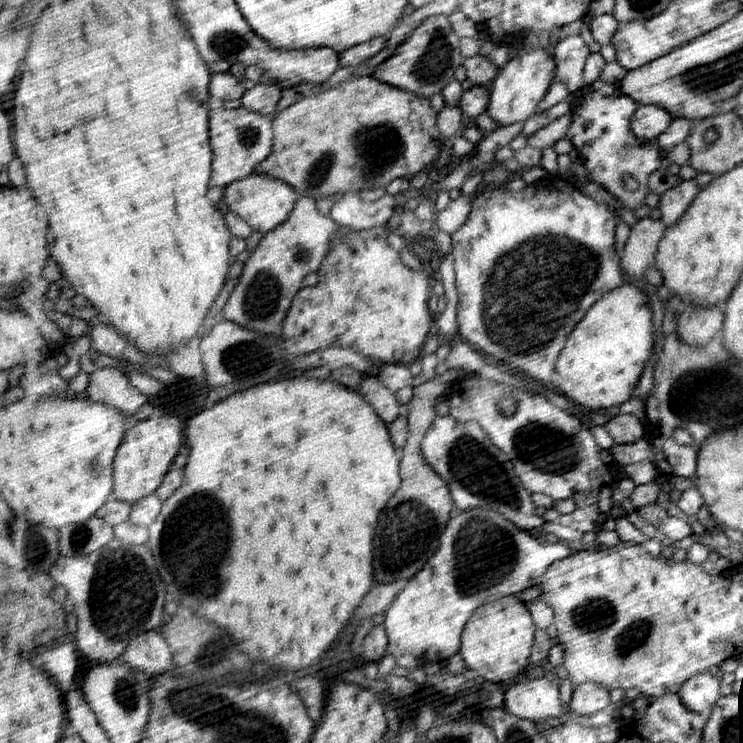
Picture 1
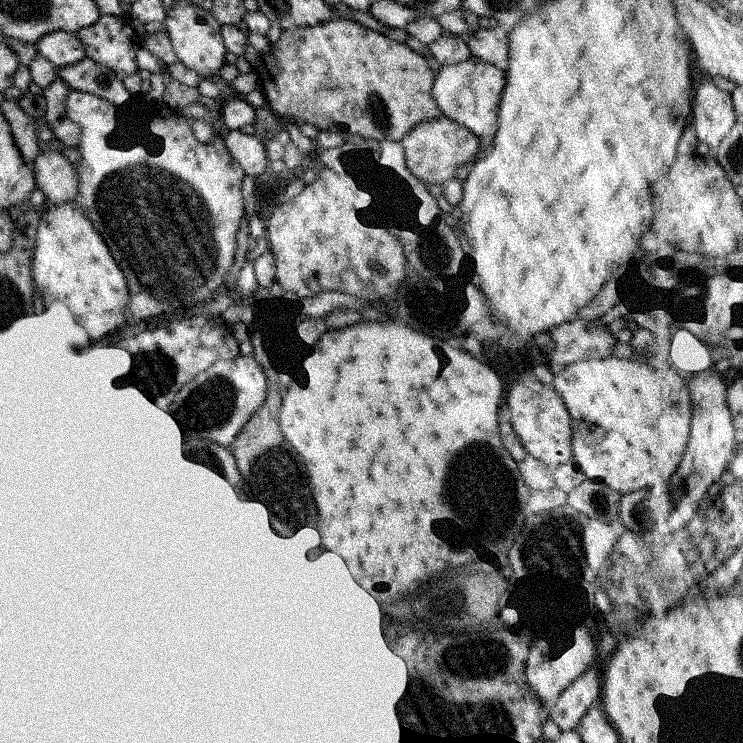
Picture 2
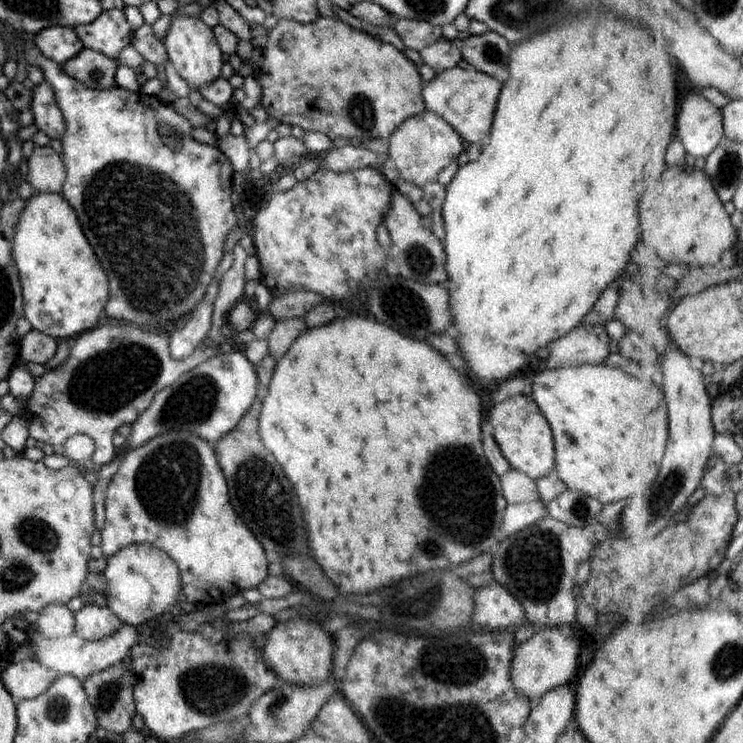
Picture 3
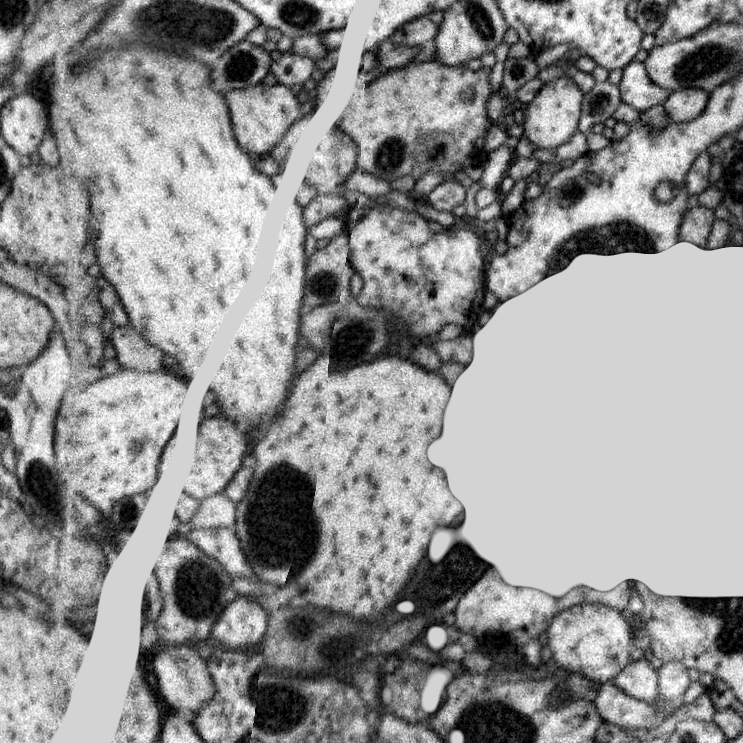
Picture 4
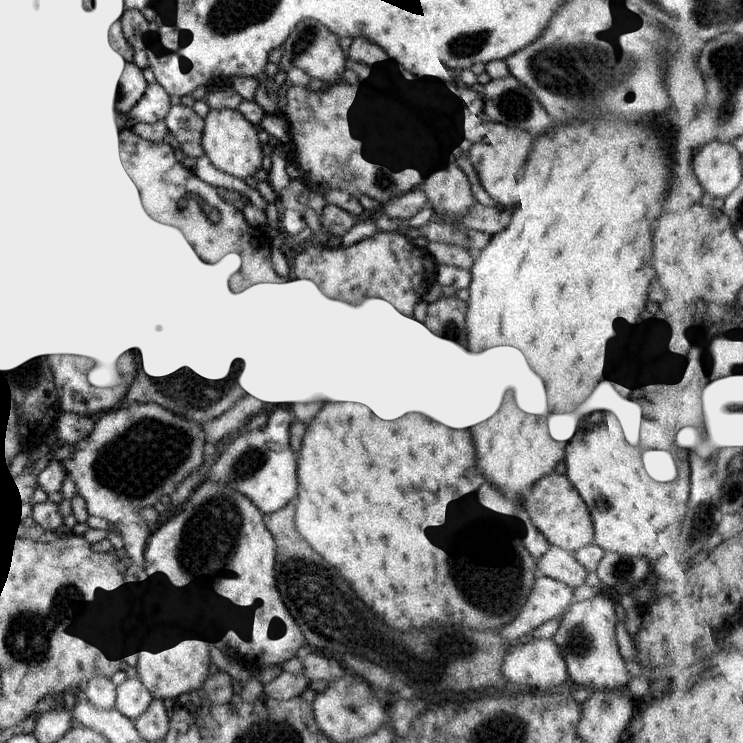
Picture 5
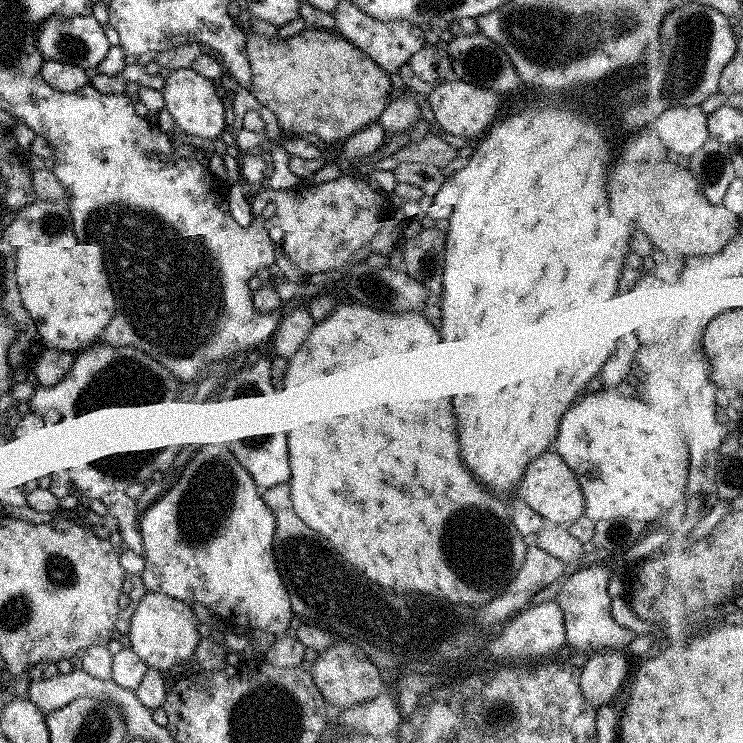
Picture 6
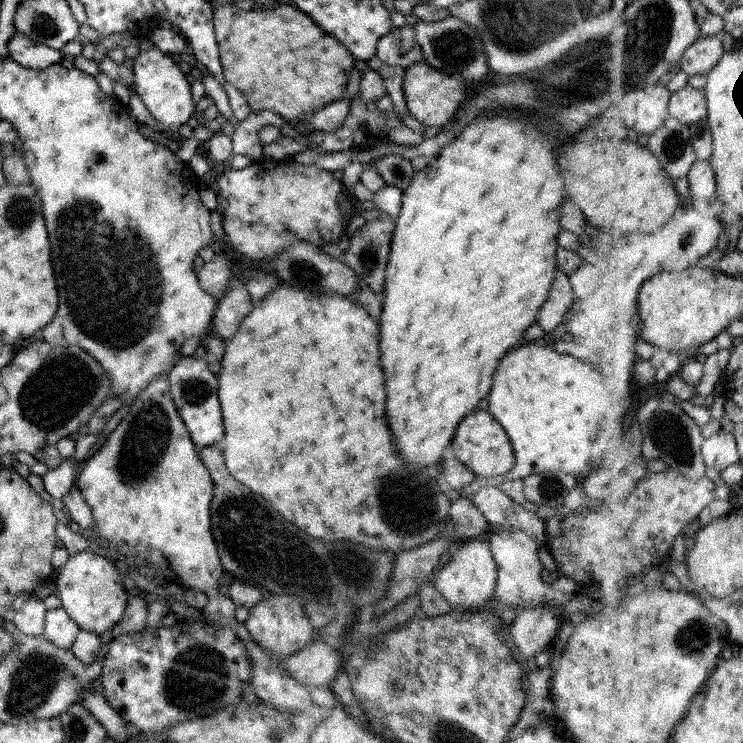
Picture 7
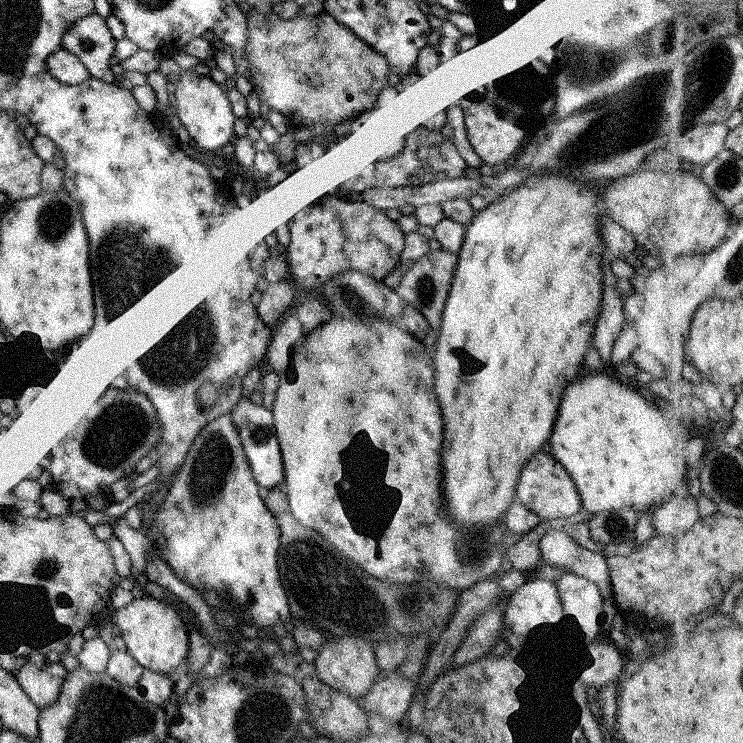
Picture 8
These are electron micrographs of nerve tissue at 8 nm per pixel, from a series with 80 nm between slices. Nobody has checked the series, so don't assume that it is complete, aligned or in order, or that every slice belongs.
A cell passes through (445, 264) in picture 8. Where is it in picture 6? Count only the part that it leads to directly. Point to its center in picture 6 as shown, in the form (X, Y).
(423, 254)

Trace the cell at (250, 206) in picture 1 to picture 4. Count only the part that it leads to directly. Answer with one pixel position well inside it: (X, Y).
(325, 158)

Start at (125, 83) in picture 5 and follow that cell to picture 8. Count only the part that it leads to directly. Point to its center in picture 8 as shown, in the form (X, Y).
(88, 40)

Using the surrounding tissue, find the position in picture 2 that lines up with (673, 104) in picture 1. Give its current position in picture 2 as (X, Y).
(41, 28)

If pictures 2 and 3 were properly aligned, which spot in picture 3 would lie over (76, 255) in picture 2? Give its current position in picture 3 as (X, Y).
(64, 250)

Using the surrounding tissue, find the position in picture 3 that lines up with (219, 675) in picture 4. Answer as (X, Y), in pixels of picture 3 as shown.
(516, 651)

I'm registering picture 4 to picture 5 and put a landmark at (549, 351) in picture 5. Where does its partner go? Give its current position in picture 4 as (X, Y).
(212, 292)

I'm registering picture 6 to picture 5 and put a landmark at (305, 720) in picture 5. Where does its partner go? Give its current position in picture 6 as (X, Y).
(303, 690)

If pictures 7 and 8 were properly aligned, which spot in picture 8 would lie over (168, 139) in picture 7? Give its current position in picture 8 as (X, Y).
(206, 154)

